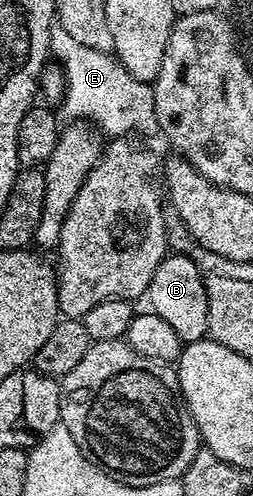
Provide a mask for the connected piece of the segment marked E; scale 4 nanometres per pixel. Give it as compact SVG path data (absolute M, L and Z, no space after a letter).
M59 24L50 27L50 48L57 65L66 74L66 93L64 107L74 120L93 120L106 136L130 136L133 130L154 130L158 125L154 115L154 91L151 83L142 82L132 76L113 53L86 48L69 35Z

